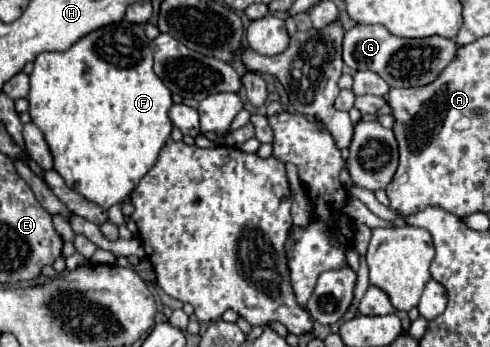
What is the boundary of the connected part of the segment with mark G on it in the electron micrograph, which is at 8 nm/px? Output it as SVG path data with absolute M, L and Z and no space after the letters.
M355 25L343 37L343 63L353 71L375 71L389 87L421 87L435 81L453 57L459 45L447 37L401 39L383 25Z

